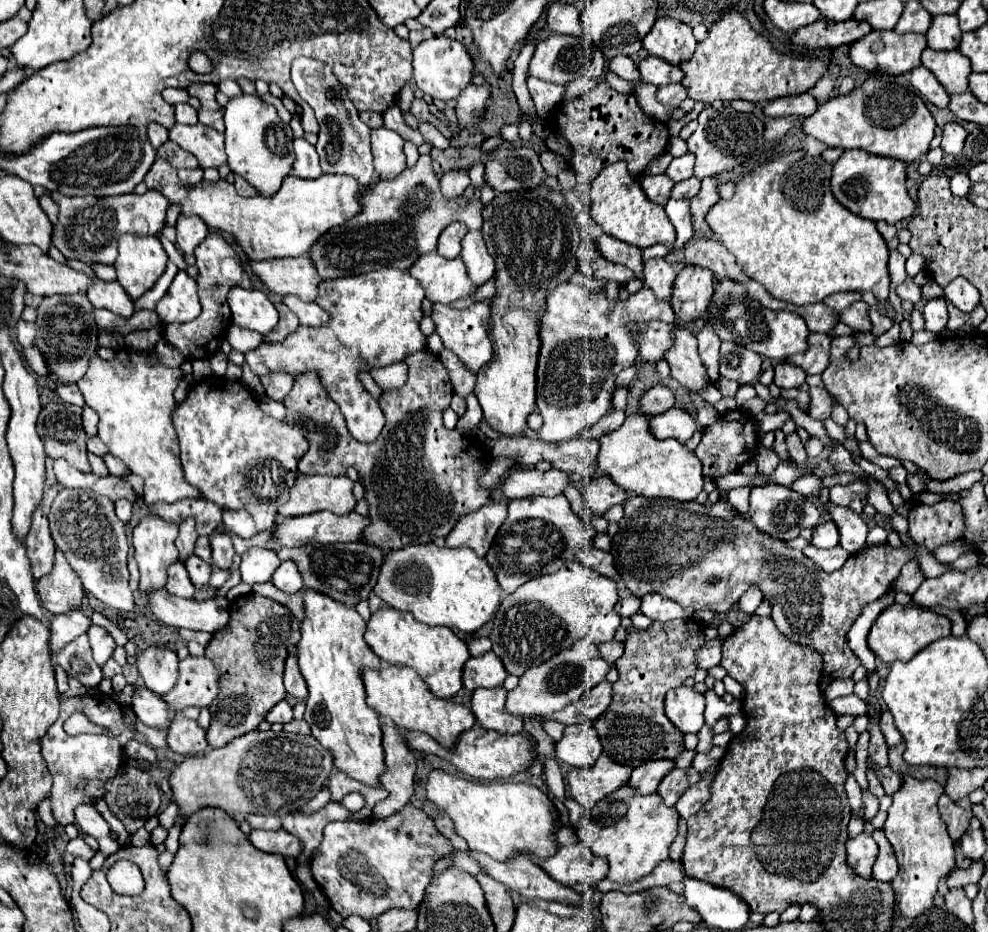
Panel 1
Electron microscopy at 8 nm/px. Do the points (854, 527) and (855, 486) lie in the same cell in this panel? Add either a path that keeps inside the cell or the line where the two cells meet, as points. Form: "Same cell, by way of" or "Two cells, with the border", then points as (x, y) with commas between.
Two cells, with the border (830, 500), (832, 501), (832, 503), (835, 503), (836, 505), (849, 507), (850, 509), (852, 509), (852, 511), (855, 511), (859, 514), (863, 514)

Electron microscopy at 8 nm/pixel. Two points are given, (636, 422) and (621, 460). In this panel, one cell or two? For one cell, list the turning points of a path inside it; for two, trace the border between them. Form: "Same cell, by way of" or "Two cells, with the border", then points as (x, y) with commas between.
Same cell, by way of (624, 441)

